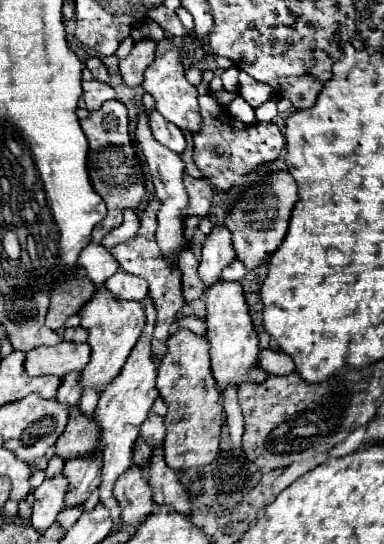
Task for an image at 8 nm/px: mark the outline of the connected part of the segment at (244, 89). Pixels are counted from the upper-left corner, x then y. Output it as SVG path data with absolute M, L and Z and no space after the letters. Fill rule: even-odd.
M239 71L239 95L241 95L251 107L257 107L259 103L271 99L273 89L271 89L269 85L259 83L257 79L249 77L249 73Z

